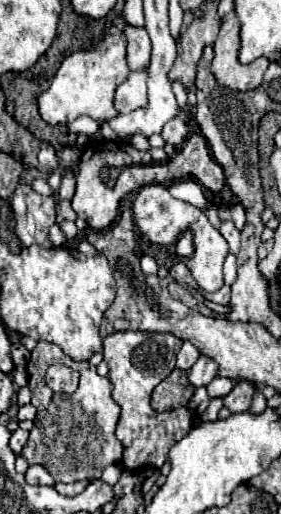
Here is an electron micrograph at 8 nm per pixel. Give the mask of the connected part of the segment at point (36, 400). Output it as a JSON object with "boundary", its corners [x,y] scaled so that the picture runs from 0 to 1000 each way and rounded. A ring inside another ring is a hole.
{"boundary":[[[139,663],[110,683],[110,698],[96,706],[103,726],[103,757],[117,761],[110,784],[132,796],[125,827],[103,842],[103,858],[82,870],[75,885],[103,897],[103,905],[153,905],[189,924],[196,936],[267,940],[288,932],[345,932],[381,905],[409,905],[431,897],[431,862],[409,850],[409,831],[423,819],[423,788],[395,772],[395,741],[381,733],[345,730],[338,714],[317,702],[274,706],[238,695],[203,671]],[[217,706],[288,726],[281,757],[260,768],[189,768],[153,772],[153,733],[167,714]]]}

